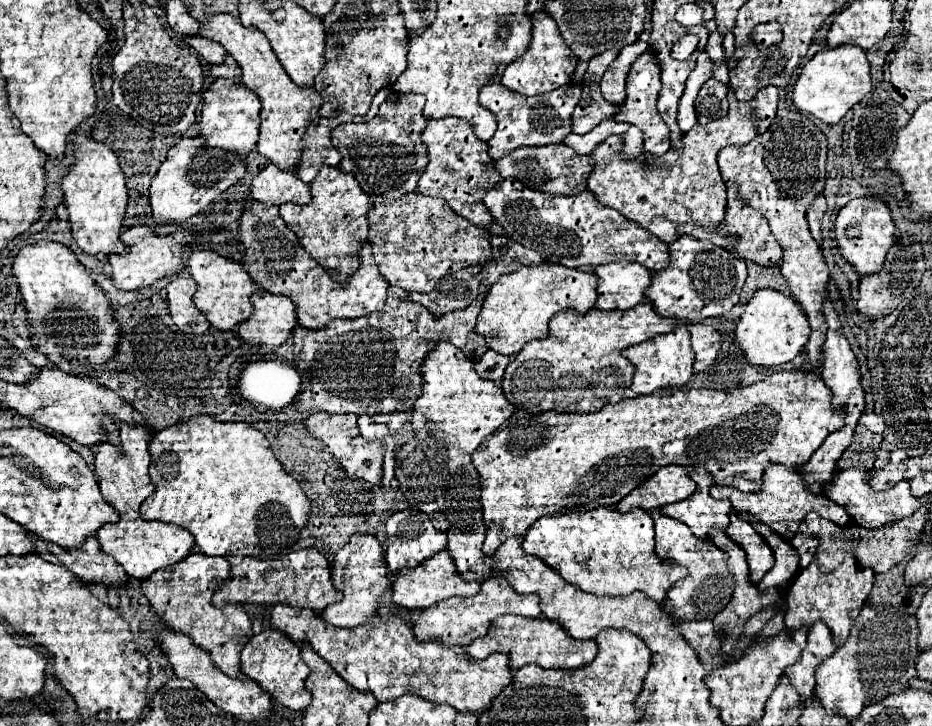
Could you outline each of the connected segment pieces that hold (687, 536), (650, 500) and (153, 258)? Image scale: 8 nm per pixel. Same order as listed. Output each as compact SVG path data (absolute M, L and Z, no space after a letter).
M653 511L651 517L655 521L655 553L662 560L679 563L687 567L689 571L689 575L683 581L675 583L667 591L667 601L671 603L669 613L677 621L713 619L717 613L721 613L727 607L727 603L731 601L733 589L735 589L735 577L731 577L727 569L727 553L717 549L707 539L697 539L685 523L665 517L657 511Z
M667 465L659 469L653 477L649 477L643 485L635 487L615 507L617 511L623 511L623 513L635 507L651 511L657 507L665 507L669 503L683 501L693 491L695 491L695 481L689 477L687 469L679 465Z
M145 225L125 229L121 233L121 241L123 241L123 245L127 245L129 251L125 255L109 255L107 257L107 261L111 265L111 281L115 283L117 289L129 291L129 289L139 289L139 287L153 285L161 277L175 275L175 273L179 273L185 267L185 263L183 263L183 249L185 249L185 245L191 245L191 243L207 243L209 241L209 243L215 245L215 251L219 255L235 259L233 253L229 251L229 247L227 247L229 239L231 237L227 233L219 233L219 231L211 231L207 237L195 237L191 231L179 229L179 231L175 231L169 237L159 237Z

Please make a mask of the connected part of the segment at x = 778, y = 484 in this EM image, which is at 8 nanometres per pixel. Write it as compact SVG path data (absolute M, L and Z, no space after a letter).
M773 463L761 477L761 491L757 493L743 493L739 489L731 486L713 485L710 494L714 499L731 501L733 509L739 513L749 513L755 519L759 519L763 525L767 525L769 529L773 529L775 533L779 533L779 537L783 537L785 541L791 541L793 535L799 529L799 523L803 521L803 517L809 511L817 511L821 517L837 523L837 525L847 525L851 523L851 517L845 513L845 509L841 505L835 505L833 501L829 501L829 497L823 495L811 495L805 489L805 483L801 481L799 473L791 467L783 467L779 463Z

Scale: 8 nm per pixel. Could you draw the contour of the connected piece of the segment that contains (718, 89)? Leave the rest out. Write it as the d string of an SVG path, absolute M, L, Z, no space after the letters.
M709 79L707 83L703 83L695 99L695 111L697 111L699 123L709 123L713 119L727 115L727 109L729 109L727 91L729 87L717 79Z

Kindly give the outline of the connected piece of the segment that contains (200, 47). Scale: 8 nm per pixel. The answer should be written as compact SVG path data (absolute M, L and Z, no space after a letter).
M191 35L191 37L185 37L183 41L185 41L189 47L193 47L195 53L201 55L209 65L219 65L219 63L223 63L223 59L225 59L225 55L227 55L227 51L225 51L219 43L215 43L215 41L211 41L211 39L205 39L205 37L201 37L201 35Z

